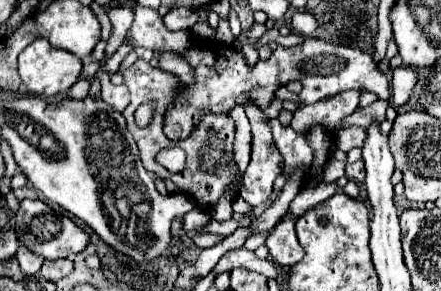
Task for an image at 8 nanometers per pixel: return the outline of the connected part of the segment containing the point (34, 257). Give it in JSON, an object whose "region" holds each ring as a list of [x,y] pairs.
{"region":[[[25,245],[19,247],[17,251],[17,259],[19,259],[19,265],[21,265],[21,271],[25,275],[33,275],[33,273],[39,273],[41,265],[43,265],[43,257],[39,253],[31,253]]]}

